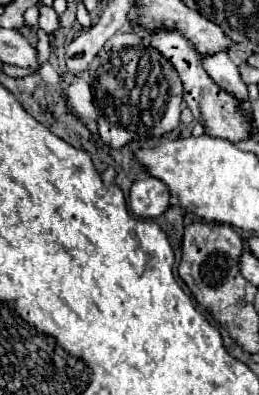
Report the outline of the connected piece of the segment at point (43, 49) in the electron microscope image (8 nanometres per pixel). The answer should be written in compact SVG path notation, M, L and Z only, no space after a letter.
M39 29L37 35L39 35L39 45L37 45L37 69L41 69L41 67L49 61L51 49L49 49L49 37L47 37L47 33L43 33L43 31Z

